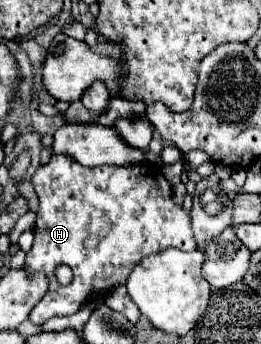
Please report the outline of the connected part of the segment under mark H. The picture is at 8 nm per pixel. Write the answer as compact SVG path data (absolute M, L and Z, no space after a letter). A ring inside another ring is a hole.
M54 154L46 166L40 166L32 176L32 184L40 206L36 210L36 228L34 228L34 244L26 254L24 268L28 272L44 272L50 278L50 288L46 296L34 306L30 320L34 324L44 324L52 316L70 316L78 312L78 308L96 296L100 290L108 290L114 286L122 286L130 274L130 270L144 258L156 252L162 252L170 246L180 250L198 248L190 224L190 214L184 206L172 202L170 194L158 186L158 174L152 174L148 166L96 166L86 168L74 160L64 158L62 154ZM60 264L68 264L74 280L68 286L58 284L54 276L54 268Z

